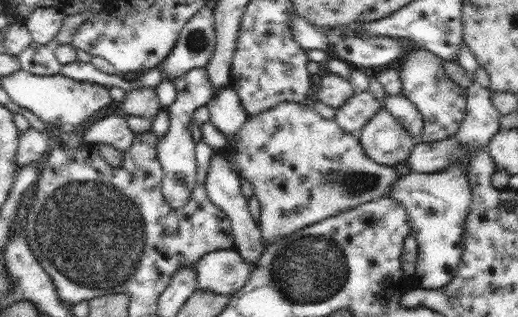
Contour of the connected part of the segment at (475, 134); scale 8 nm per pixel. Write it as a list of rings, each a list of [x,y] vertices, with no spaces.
[[[476,79],[466,88],[466,117],[454,136],[458,146],[478,150],[500,131],[500,113],[491,101],[491,94]]]

